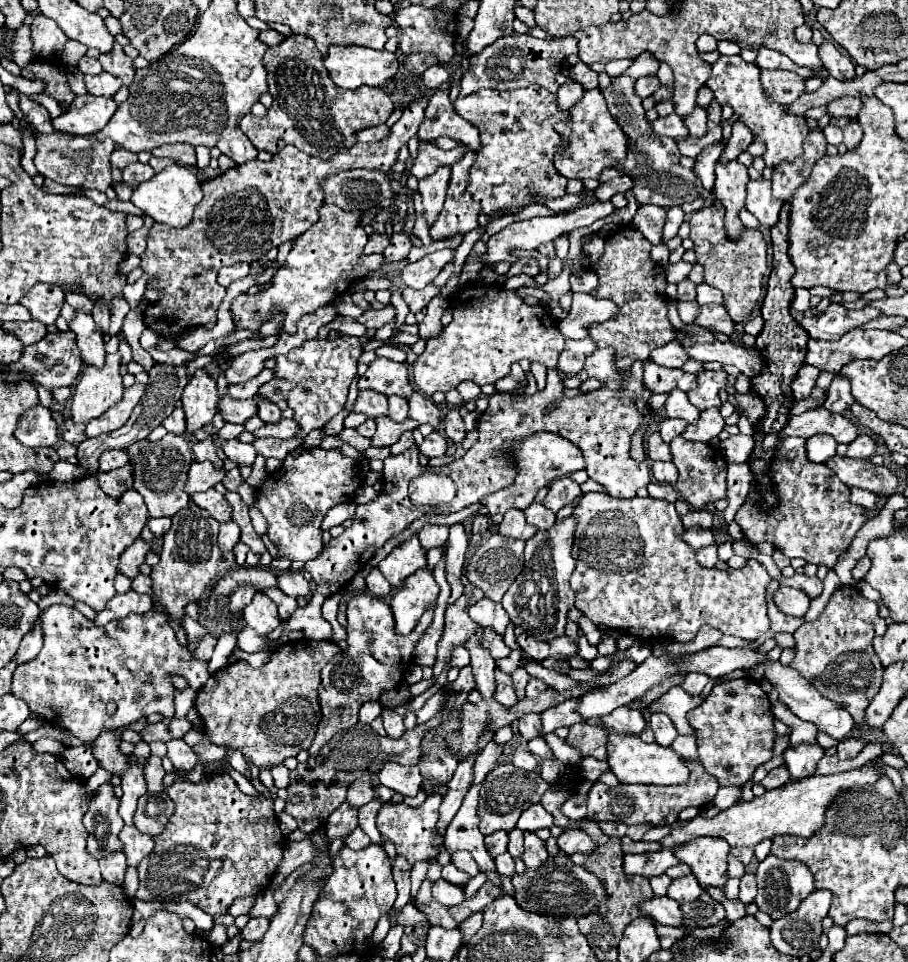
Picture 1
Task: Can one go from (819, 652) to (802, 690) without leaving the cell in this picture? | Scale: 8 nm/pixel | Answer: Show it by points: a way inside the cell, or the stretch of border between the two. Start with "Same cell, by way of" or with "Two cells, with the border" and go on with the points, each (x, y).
Two cells, with the border (790, 666), (793, 666), (793, 669), (796, 669), (801, 674), (801, 677), (813, 683), (823, 697), (829, 698), (837, 705), (841, 705), (851, 715)

